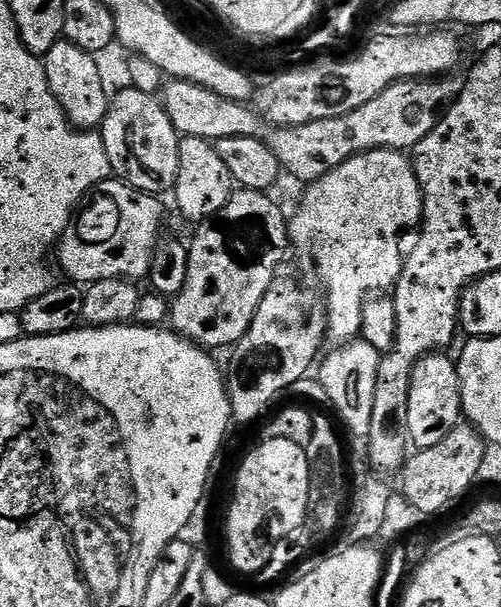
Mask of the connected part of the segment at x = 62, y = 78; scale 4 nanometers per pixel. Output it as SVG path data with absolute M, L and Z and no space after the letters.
M61 40L42 59L45 76L53 96L61 104L67 119L80 130L95 130L102 127L107 115L109 89L103 83L103 74L99 71L100 59L85 52L72 42Z

